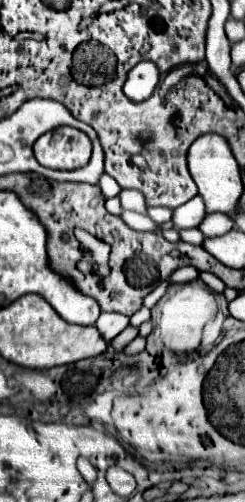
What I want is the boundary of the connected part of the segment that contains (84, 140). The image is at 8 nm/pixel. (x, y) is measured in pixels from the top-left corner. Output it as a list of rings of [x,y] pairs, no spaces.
[[[58,126],[42,134],[34,144],[34,156],[42,166],[56,170],[74,170],[90,160],[90,138],[72,126]]]

